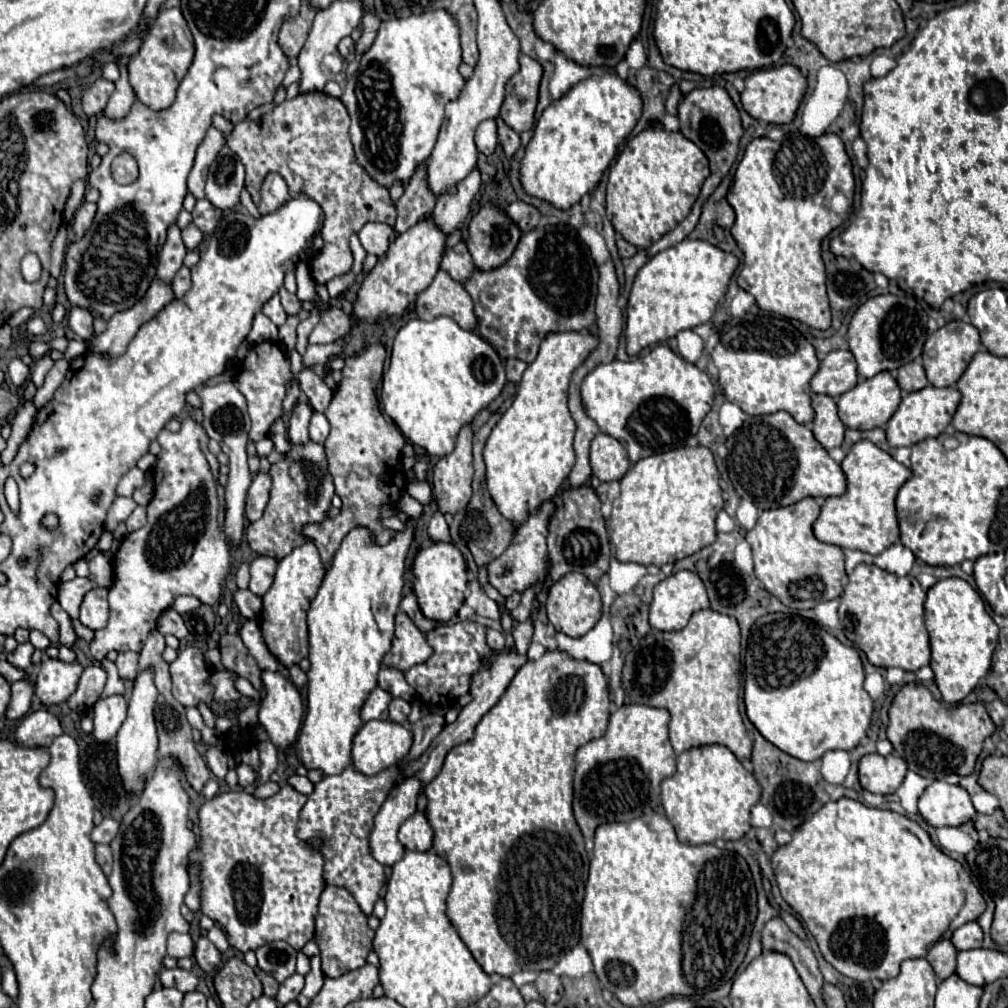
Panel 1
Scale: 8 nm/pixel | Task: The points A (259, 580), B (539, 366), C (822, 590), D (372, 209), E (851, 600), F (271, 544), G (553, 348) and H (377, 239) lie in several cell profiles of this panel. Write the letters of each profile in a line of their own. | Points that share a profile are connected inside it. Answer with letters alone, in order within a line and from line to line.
A
B G
C
D
E
F
H

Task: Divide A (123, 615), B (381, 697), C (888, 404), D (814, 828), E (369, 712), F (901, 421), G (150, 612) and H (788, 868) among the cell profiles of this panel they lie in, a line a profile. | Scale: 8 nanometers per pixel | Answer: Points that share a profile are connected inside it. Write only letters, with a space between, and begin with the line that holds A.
A G
B E
C
D H
F

